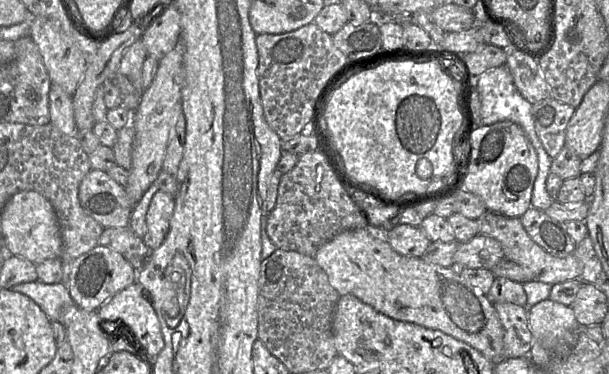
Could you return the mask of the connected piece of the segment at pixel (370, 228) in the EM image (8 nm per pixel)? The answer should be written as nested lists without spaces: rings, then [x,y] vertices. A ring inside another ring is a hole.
[[[366,211],[361,212],[361,218],[365,221],[366,231],[380,240],[387,241],[401,255],[422,257],[432,243],[420,226],[400,224],[391,230],[385,230],[372,225]]]

